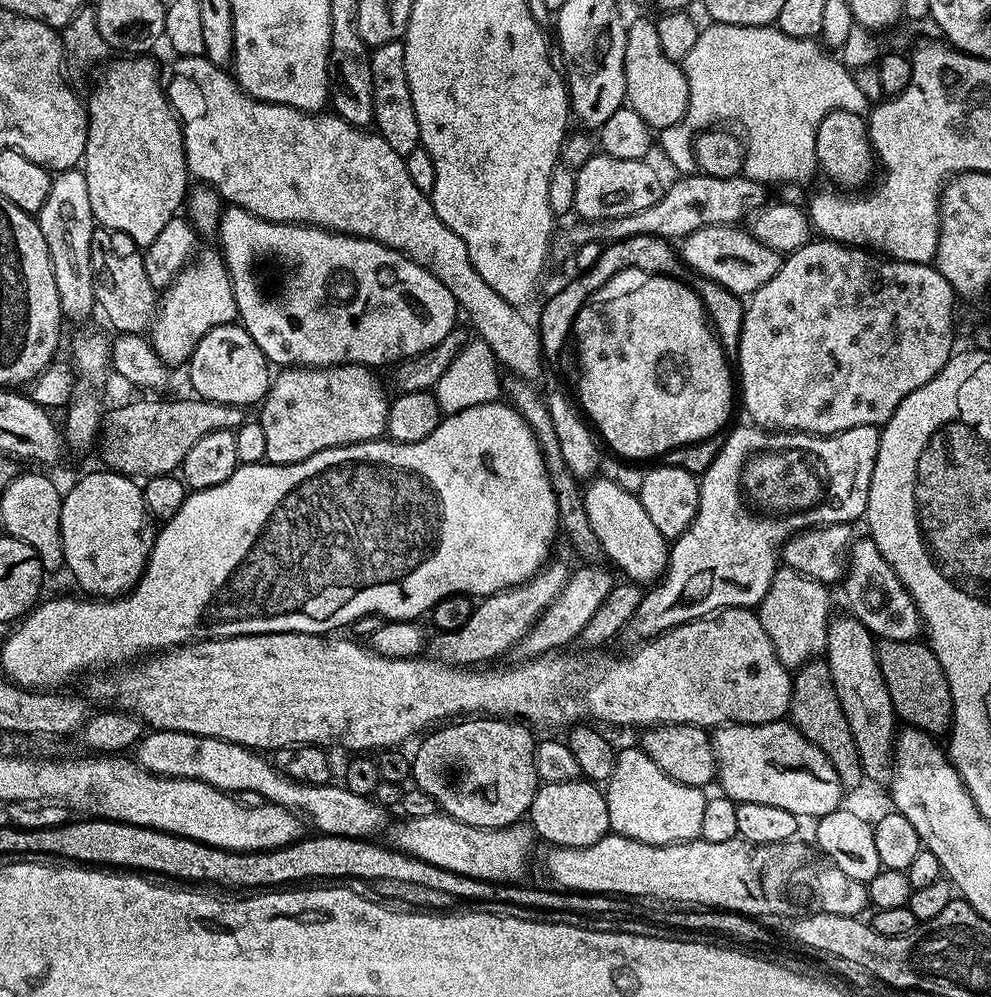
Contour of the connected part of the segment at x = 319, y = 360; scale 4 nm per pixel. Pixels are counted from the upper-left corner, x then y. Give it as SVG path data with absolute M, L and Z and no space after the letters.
M225 207L220 214L220 227L218 237L220 245L218 251L224 258L224 265L230 276L230 286L234 290L234 302L236 303L236 314L239 323L243 324L244 329L258 342L258 350L267 358L269 365L291 366L293 368L333 368L339 364L362 364L365 368L380 370L383 364L395 366L401 360L422 354L446 334L450 334L453 328L457 327L456 312L458 316L458 305L454 294L430 274L422 266L415 264L410 257L403 252L396 252L393 248L387 248L385 244L379 244L366 238L357 236L344 236L341 232L327 232L324 228L312 228L309 224L283 224L282 222L270 222L258 218L241 208Z

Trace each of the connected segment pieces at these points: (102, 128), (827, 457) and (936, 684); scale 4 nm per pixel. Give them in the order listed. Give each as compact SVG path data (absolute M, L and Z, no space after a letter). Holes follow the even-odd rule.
M128 58L113 63L111 76L98 96L86 100L88 137L82 171L88 191L88 210L101 228L126 234L138 245L146 246L185 207L190 191L190 173L184 153L184 132L172 105L168 103L165 85L152 58Z
M747 426L748 428L736 428L732 433L729 431L723 437L718 454L714 462L699 477L700 501L698 502L698 514L694 514L694 522L685 530L678 539L671 541L668 549L668 568L664 575L645 591L642 602L638 604L638 610L634 610L634 618L622 633L623 639L631 642L643 642L652 639L653 636L660 636L664 632L669 632L671 628L677 628L683 624L688 624L692 620L703 620L725 608L750 608L755 609L766 598L766 590L770 590L770 582L774 578L777 568L781 567L781 552L787 540L792 539L798 532L803 532L806 528L814 528L825 524L852 524L856 519L863 517L868 510L868 495L870 494L870 478L876 475L876 459L878 458L878 446L882 442L882 432L877 426L854 426L845 432L839 432L833 436L811 436L808 432L773 432ZM818 460L824 462L824 466L830 472L832 478L832 490L830 490L830 502L824 502L820 510L814 510L814 506L806 512L806 486L812 486L812 470L818 466Z
M919 639L880 640L876 645L876 657L897 717L907 727L927 732L933 738L943 737L951 729L954 715L950 682L942 670L942 662L927 643Z

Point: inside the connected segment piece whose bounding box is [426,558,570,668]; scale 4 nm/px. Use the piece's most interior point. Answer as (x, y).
(497, 623)

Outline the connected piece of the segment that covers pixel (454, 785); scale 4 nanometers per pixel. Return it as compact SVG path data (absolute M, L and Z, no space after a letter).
M460 718L455 722L445 723L435 730L429 731L423 737L425 740L417 746L416 754L414 753L411 757L411 783L415 787L421 788L445 816L452 816L458 822L466 822L470 826L478 826L479 828L505 828L511 824L521 823L529 815L532 803L536 797L536 789L541 785L538 774L534 770L534 750L538 740L537 737L532 737L531 731L533 732L533 729L527 723L517 722L512 718Z

